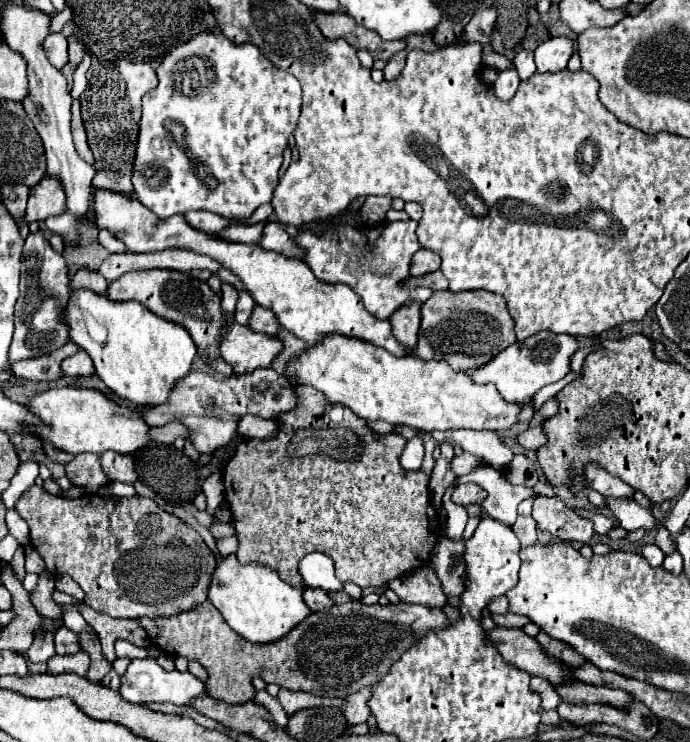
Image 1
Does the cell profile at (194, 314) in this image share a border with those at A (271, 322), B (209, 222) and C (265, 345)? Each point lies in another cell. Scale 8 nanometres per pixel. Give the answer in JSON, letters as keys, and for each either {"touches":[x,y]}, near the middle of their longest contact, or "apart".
{"A":"apart","B":"apart","C":{"touches":[222,339]}}

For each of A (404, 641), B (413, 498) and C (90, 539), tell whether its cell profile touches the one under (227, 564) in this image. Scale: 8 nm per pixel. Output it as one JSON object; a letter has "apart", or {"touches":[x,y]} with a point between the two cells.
{"A":{"touches":[244,636]},"B":{"touches":[271,567]},"C":{"touches":[210,578]}}

